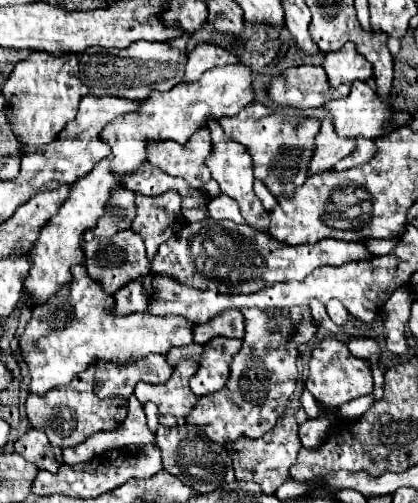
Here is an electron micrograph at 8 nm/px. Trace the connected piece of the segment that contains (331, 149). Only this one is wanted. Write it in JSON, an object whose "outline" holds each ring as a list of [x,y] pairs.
{"outline":[[[331,117],[323,119],[321,131],[319,131],[315,141],[317,141],[317,149],[315,149],[315,155],[311,159],[309,175],[323,173],[323,171],[331,169],[337,161],[351,155],[355,151],[355,145],[357,145],[355,139],[343,139],[335,133],[335,129],[331,129]]]}

